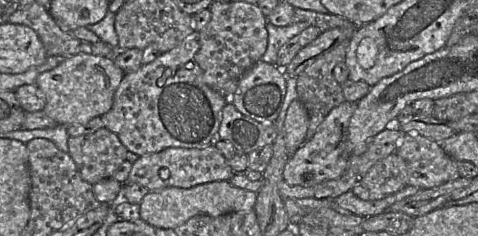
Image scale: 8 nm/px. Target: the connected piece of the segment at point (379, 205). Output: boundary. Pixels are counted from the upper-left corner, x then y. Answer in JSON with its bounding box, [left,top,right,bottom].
[332,185,419,217]

